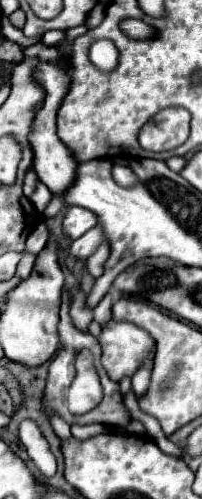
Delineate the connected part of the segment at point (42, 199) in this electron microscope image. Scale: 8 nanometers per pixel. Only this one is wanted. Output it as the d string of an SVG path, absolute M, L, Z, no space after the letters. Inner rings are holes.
M38 180L38 186L36 186L36 192L32 194L32 204L36 206L36 210L38 212L44 212L44 208L46 208L46 204L50 202L50 198L52 198L52 194L50 194L50 190L48 190L48 186L44 186L44 182L40 182Z

